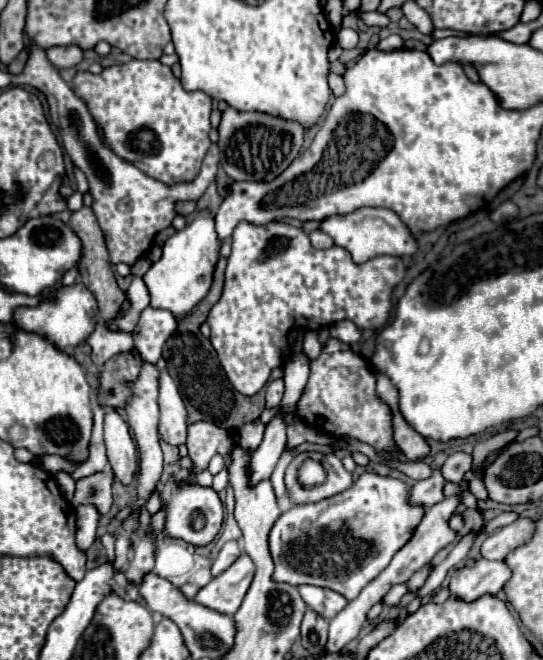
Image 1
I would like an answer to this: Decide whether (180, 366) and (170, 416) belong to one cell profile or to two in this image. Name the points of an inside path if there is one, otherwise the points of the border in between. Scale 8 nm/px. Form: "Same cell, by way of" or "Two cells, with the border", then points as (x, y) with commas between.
Two cells, with the border (167, 369), (170, 372), (170, 375), (174, 376), (177, 379), (178, 387), (181, 389), (182, 395), (186, 401), (186, 405), (188, 406), (189, 425)

